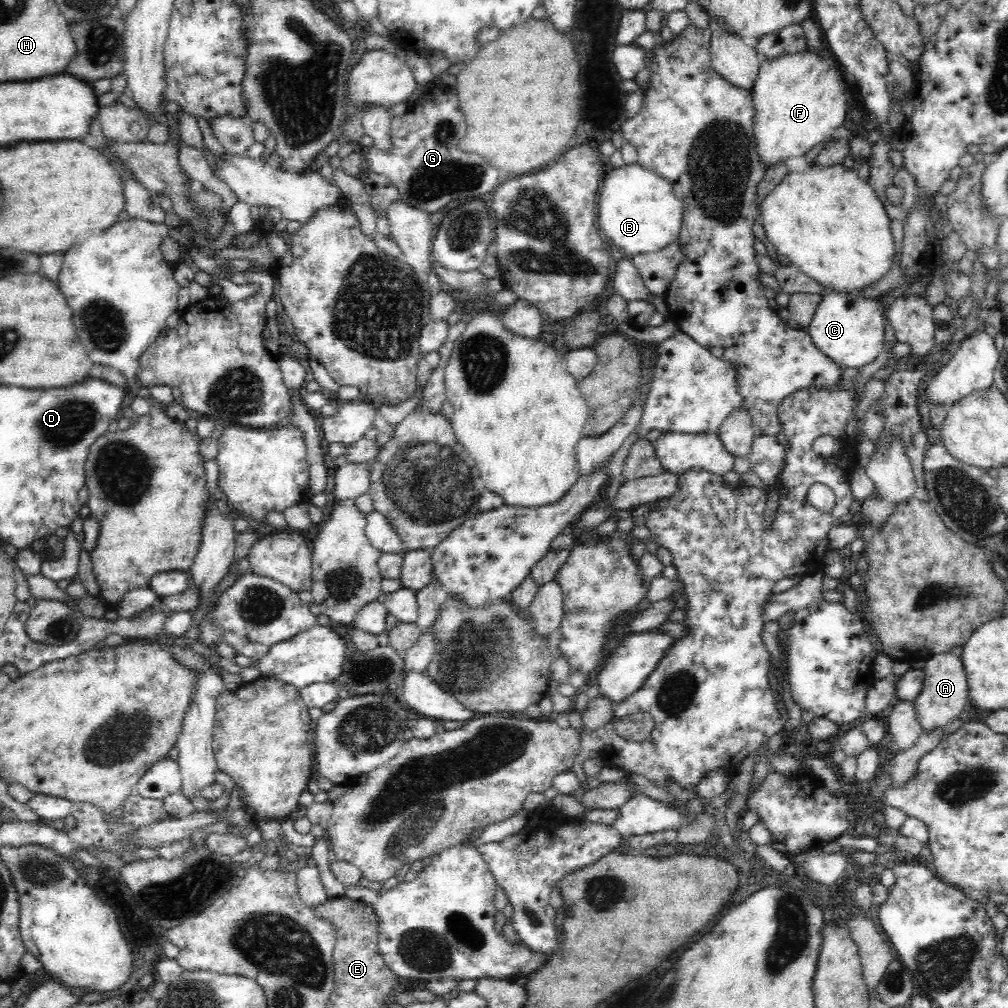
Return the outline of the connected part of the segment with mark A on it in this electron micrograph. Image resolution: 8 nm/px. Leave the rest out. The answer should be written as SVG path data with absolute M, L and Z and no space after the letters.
M957 651L936 653L926 661L923 671L925 677L920 694L912 701L916 719L923 731L943 730L954 719L958 719L968 702L968 683L960 655Z

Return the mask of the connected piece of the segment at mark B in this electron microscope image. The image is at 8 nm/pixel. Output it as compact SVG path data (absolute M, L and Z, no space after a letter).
M638 163L624 165L618 170L614 170L612 174L608 174L608 178L604 180L599 191L598 226L606 232L606 236L610 238L612 244L625 256L633 257L638 254L655 253L678 240L683 223L683 204L675 195L671 182L659 174L649 171Z

